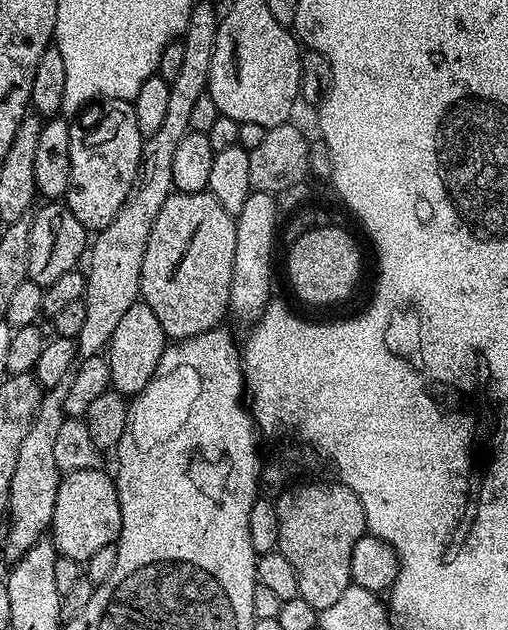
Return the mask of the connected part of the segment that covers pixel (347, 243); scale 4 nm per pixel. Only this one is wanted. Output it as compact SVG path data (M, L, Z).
M337 226L308 230L304 238L296 238L296 242L289 245L288 251L290 253L286 256L286 276L290 279L295 294L306 304L338 304L353 294L354 287L362 276L362 252L358 249L357 242Z

